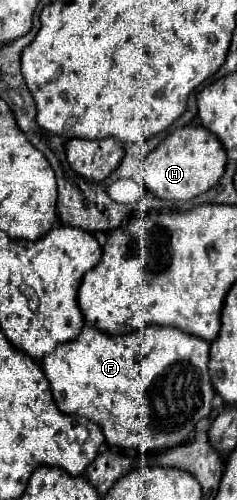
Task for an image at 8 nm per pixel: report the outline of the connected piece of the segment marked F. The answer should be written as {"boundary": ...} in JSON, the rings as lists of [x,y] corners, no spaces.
{"boundary":[[[83,326],[75,342],[55,346],[55,350],[43,358],[41,366],[51,384],[53,400],[63,414],[83,416],[99,424],[111,446],[151,452],[185,444],[191,440],[195,424],[211,412],[215,392],[211,390],[207,362],[209,342],[177,328],[145,326],[143,330],[125,336],[111,336],[101,330],[93,330],[93,326]]]}

